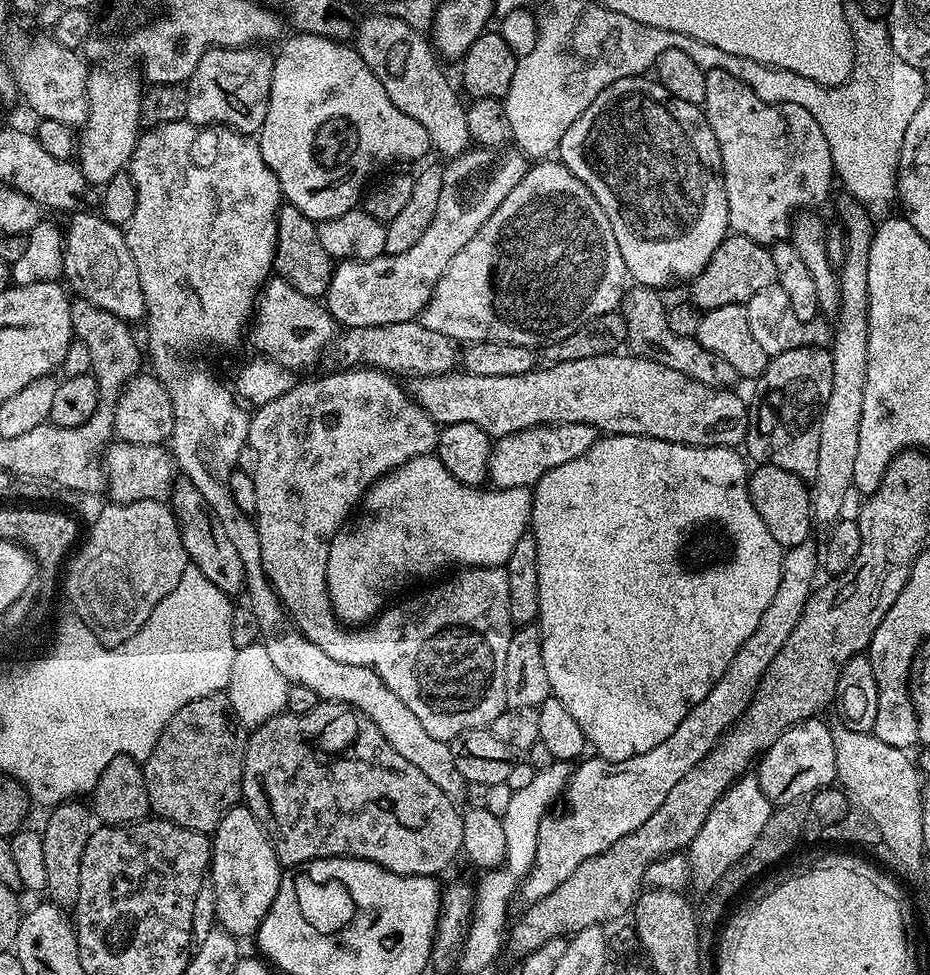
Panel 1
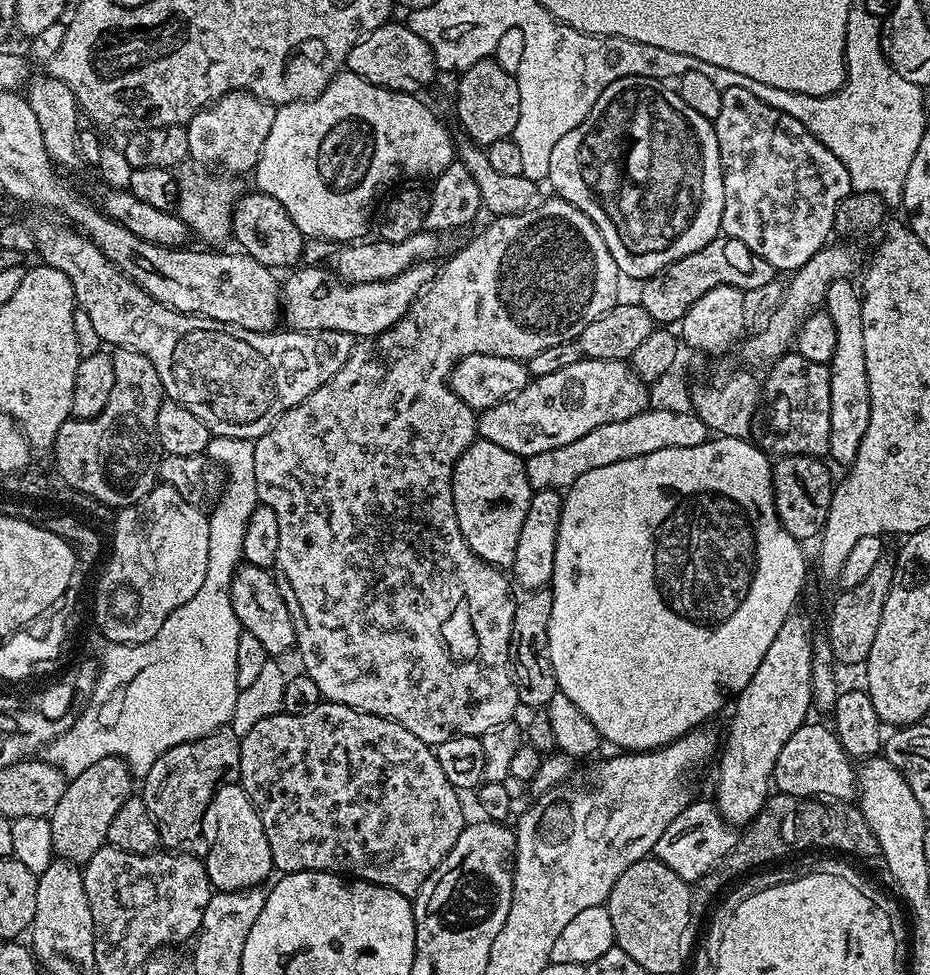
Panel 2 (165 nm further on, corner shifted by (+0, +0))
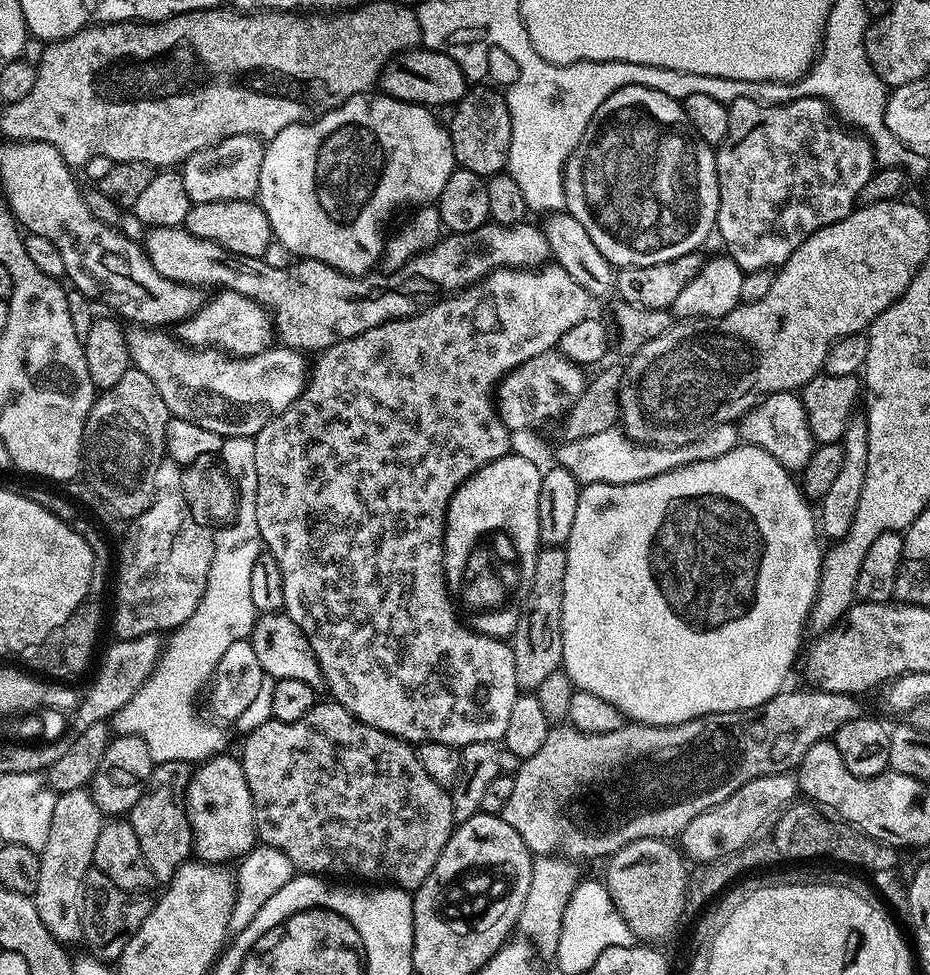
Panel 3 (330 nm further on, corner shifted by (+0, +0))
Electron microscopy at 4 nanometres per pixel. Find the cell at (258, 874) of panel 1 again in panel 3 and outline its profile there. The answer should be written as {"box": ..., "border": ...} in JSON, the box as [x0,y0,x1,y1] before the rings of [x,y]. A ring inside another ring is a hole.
{"box":[186,754,257,866],"border":[[[221,754],[211,757],[199,765],[200,768],[192,776],[186,791],[186,807],[188,821],[192,827],[192,847],[195,855],[205,864],[217,866],[227,865],[227,860],[239,861],[257,847],[256,811],[250,798],[250,786],[246,786],[246,774],[242,770],[239,759],[235,755]]]}

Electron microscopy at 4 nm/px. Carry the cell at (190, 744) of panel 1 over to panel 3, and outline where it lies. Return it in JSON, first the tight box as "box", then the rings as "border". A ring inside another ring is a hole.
{"box":[130,760,194,882],"border":[[[178,760],[156,764],[152,769],[148,789],[144,791],[142,798],[138,798],[130,813],[134,834],[138,834],[138,846],[142,846],[142,854],[146,854],[146,862],[150,862],[150,870],[157,882],[171,880],[183,864],[189,863],[194,852],[186,800],[181,793],[180,796],[176,793],[176,779],[180,776],[180,768],[182,764]]]}

